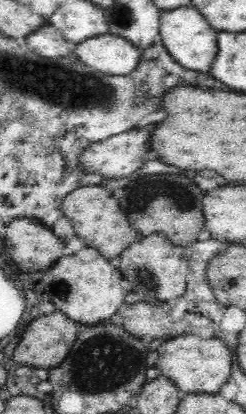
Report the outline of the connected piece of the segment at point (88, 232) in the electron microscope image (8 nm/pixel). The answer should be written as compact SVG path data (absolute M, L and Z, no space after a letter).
M84 185L75 188L75 191L63 199L62 212L71 222L77 237L83 240L86 247L95 248L108 260L121 255L135 242L136 229L133 229L127 216L121 211L119 202L104 187Z

